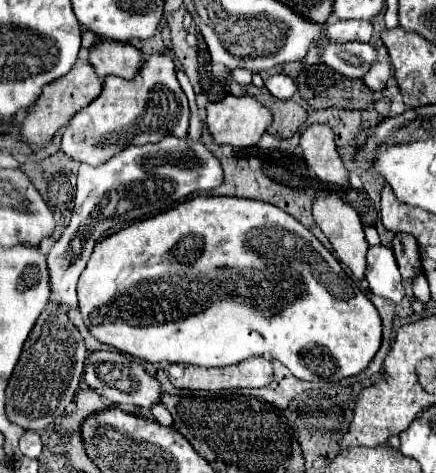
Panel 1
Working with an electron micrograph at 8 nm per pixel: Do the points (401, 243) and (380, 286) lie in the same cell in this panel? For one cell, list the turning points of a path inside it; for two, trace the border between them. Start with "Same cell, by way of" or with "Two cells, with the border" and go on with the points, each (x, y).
Two cells, with the border (390, 246), (393, 250), (394, 256), (396, 257), (396, 262), (398, 263), (399, 271), (403, 279)

